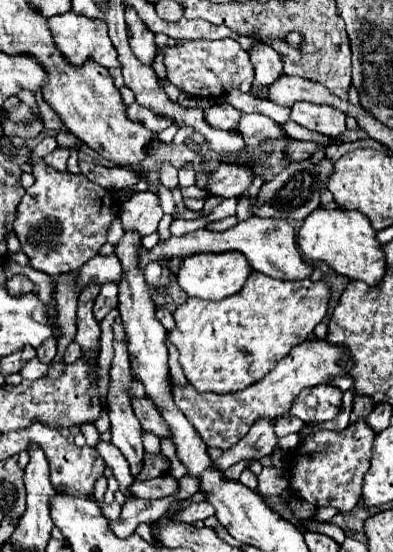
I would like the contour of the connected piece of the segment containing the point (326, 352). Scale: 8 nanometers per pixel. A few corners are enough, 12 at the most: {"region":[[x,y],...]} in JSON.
{"region":[[327,339],[297,345],[249,389],[173,387],[209,447],[225,451],[255,419],[289,411],[301,389],[355,361]]}

